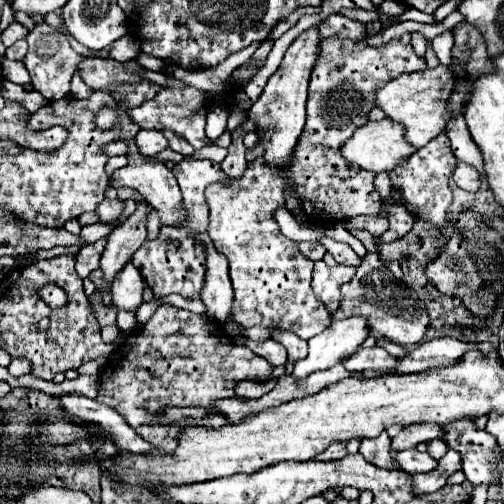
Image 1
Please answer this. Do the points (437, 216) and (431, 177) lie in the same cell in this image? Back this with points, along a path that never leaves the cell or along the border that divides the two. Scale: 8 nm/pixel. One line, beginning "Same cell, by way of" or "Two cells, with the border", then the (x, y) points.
Same cell, by way of (438, 210)

